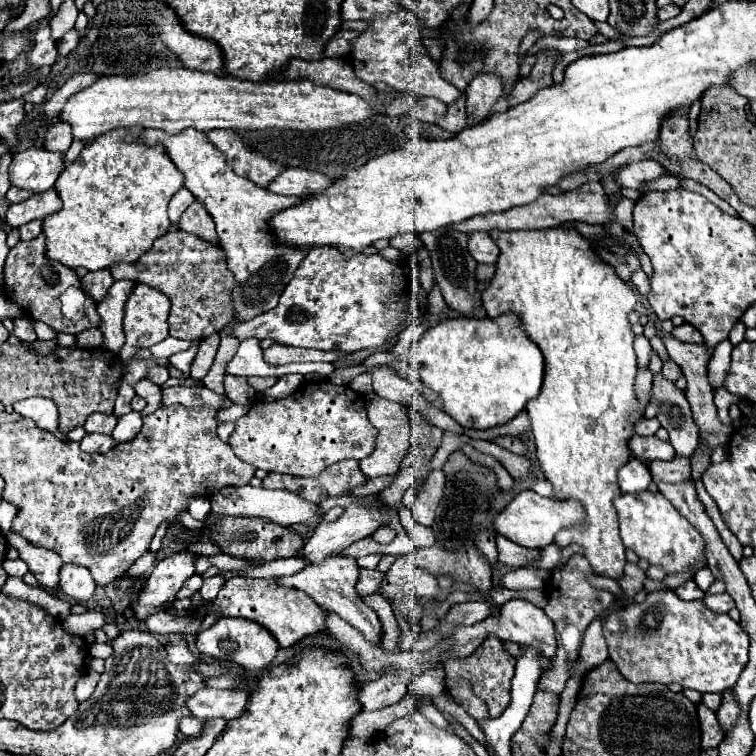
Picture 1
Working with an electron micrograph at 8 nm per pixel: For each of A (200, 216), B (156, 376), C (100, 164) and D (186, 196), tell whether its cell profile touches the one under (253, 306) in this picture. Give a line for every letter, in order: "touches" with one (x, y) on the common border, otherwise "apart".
A: touches (211, 219)
B: apart
C: touches (164, 152)
D: touches (190, 192)

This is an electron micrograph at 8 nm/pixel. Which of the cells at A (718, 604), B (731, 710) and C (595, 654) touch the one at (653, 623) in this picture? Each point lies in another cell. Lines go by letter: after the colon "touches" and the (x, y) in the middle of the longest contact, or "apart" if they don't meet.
A: touches (713, 610)
B: touches (721, 697)
C: touches (604, 637)

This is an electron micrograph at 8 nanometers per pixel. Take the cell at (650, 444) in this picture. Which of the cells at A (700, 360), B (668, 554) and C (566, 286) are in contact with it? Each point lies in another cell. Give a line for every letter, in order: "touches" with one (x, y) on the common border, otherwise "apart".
A: apart
B: apart
C: touches (627, 443)

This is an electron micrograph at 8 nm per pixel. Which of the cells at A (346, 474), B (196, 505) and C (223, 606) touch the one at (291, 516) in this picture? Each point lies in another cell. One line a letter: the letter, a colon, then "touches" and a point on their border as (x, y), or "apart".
A: touches (291, 492)
B: touches (206, 517)
C: apart

